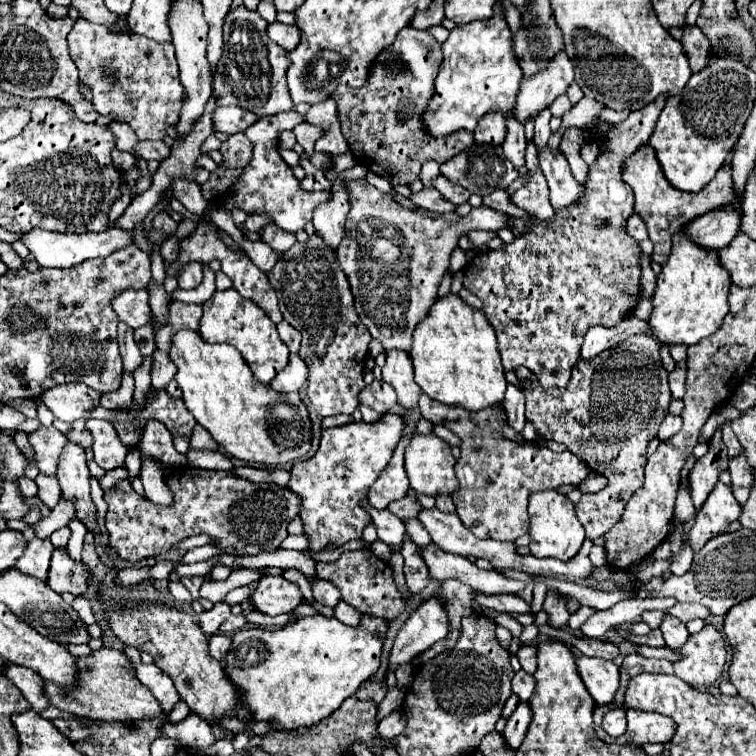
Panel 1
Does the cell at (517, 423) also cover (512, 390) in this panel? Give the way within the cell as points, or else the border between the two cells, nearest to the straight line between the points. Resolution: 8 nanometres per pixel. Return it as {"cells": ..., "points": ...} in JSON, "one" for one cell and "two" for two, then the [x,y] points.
{"cells":"one","points":[[519,420],[520,405]]}

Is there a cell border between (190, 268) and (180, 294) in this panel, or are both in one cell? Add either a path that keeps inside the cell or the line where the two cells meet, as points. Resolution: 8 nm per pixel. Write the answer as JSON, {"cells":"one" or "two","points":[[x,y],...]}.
{"cells":"two","points":[[178,288],[189,290],[195,289],[195,287],[199,287],[199,285],[203,282],[204,264]]}

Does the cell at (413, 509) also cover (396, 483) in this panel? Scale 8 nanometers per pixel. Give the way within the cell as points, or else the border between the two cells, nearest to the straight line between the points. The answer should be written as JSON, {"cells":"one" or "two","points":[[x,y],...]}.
{"cells":"two","points":[[387,508],[392,502],[402,499],[403,497],[405,497],[405,495],[408,495],[408,492],[411,491]]}

